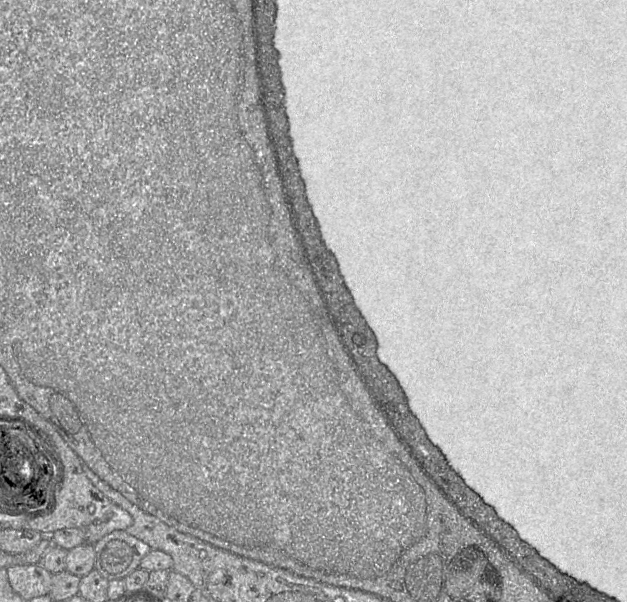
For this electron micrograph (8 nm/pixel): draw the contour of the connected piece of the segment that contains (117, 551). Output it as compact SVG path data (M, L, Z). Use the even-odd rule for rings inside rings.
M116 530L98 540L94 545L94 569L108 581L124 579L139 568L140 562L151 548L143 541Z

